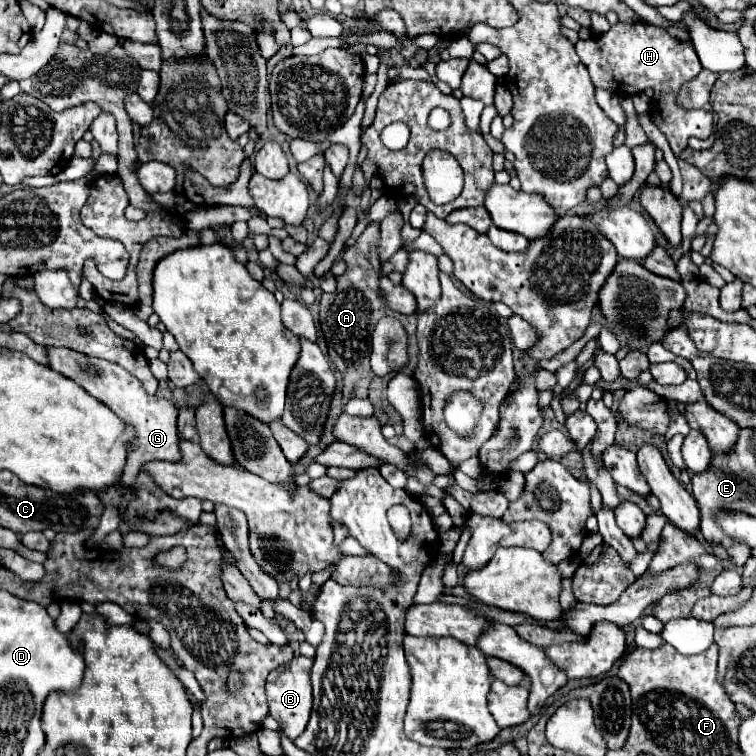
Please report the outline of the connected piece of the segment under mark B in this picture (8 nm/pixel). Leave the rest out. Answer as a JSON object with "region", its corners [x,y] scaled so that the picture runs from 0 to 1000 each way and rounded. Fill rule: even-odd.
{"region":[[[392,866],[378,882],[365,885],[354,893],[352,901],[352,917],[354,917],[354,933],[357,933],[357,946],[370,956],[373,970],[389,980],[402,964],[410,951],[413,940],[413,903],[410,903],[410,882],[413,872]]]}

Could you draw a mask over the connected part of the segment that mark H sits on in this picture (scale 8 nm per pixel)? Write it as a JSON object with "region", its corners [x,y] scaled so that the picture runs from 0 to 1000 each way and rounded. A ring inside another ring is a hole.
{"region":[[[841,28],[841,30],[815,30],[796,49],[783,49],[778,54],[765,54],[762,67],[780,94],[783,110],[788,115],[799,115],[810,123],[839,126],[852,118],[865,118],[865,142],[860,152],[862,163],[881,179],[889,200],[899,205],[910,192],[913,181],[937,184],[942,176],[942,152],[939,149],[913,149],[894,139],[894,123],[902,110],[918,104],[929,86],[923,83],[923,73],[918,73],[918,62],[913,57],[902,57],[889,49],[881,38]]]}

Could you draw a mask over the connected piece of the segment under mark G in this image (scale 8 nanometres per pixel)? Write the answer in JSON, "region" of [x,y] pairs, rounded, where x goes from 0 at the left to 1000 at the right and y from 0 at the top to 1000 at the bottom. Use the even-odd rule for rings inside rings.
{"region":[[[66,459],[61,464],[63,464],[66,485],[71,491],[101,504],[122,525],[127,525],[130,530],[143,536],[164,560],[169,560],[180,567],[180,583],[175,586],[177,594],[172,594],[169,612],[164,618],[164,628],[161,628],[164,644],[177,644],[188,615],[196,612],[196,610],[204,610],[204,607],[238,610],[241,607],[238,578],[235,578],[235,565],[233,565],[235,541],[230,538],[228,530],[206,525],[206,522],[196,522],[190,517],[188,507],[177,496],[167,493],[164,485],[156,485],[153,480],[146,480],[140,475],[116,472],[116,470],[108,470],[103,464],[93,464],[93,462],[85,462],[85,459]]]}

